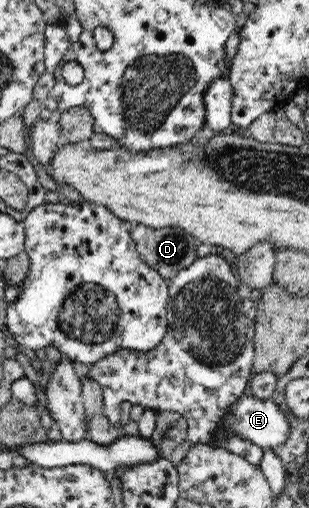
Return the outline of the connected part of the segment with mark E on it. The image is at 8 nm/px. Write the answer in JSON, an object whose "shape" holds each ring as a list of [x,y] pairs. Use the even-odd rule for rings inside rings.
{"shape":[[[244,396],[236,405],[232,405],[230,421],[223,427],[262,449],[275,449],[278,445],[284,445],[289,438],[288,414],[272,400]]]}

